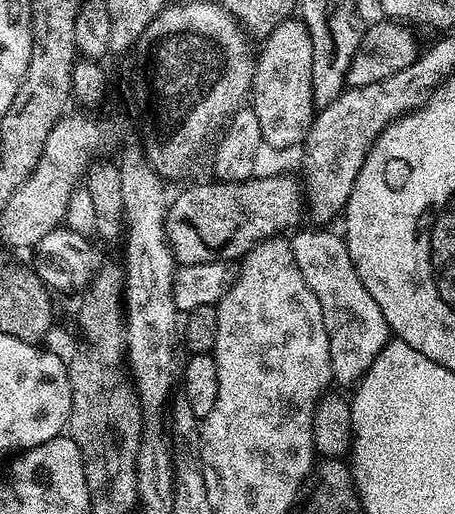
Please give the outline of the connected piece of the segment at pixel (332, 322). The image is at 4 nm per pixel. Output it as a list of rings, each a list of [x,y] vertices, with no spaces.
[[[321,227],[308,228],[292,234],[295,263],[299,263],[299,271],[303,271],[307,287],[315,291],[319,307],[323,307],[323,323],[329,336],[334,382],[338,386],[353,387],[365,376],[371,363],[375,363],[379,351],[383,351],[391,339],[389,324],[387,319],[383,319],[379,303],[371,299],[371,291],[363,287],[363,279],[359,279],[355,263],[351,263],[344,236],[340,232],[324,233],[327,231]]]

